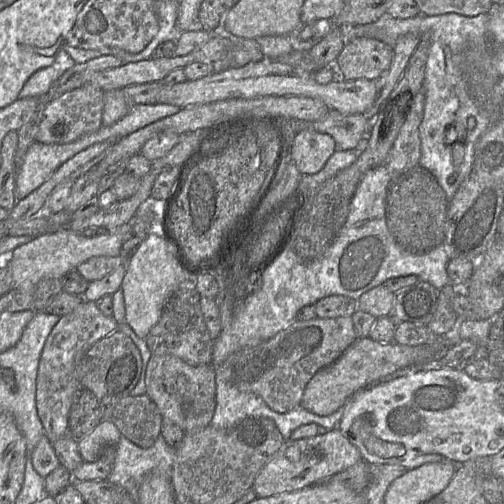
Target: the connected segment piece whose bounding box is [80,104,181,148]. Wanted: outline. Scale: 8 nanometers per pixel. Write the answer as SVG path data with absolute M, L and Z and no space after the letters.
M171 104L132 105L129 112L115 124L107 127L102 126L94 133L81 136L80 138L95 140L83 146L83 148L88 148L106 140L119 140L160 119L172 116L180 110L180 107Z

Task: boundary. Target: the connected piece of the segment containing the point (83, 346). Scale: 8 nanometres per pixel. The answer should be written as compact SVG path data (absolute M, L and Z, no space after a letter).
M84 300L71 313L60 317L50 332L39 360L35 402L43 434L51 444L68 433L68 417L80 387L77 365L95 342L115 332L117 327L115 319L102 314L96 302Z

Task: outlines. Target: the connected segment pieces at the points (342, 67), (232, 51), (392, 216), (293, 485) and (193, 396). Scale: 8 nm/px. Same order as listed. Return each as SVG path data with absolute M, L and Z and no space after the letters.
M346 38L334 67L344 80L365 79L375 81L390 68L393 47L373 38Z
M229 36L229 47L223 50L223 57L213 63L214 71L221 72L233 68L240 68L250 62L258 62L264 54L255 39Z
M420 164L393 179L387 194L386 216L389 232L407 252L423 254L445 242L449 201L435 175Z
M333 429L323 435L286 440L255 478L252 489L258 498L292 492L324 482L362 460L360 451L340 432Z
M152 355L145 376L145 394L157 406L165 422L172 422L181 428L184 433L192 430L200 430L211 425L216 406L216 372L211 365L192 366L173 355Z

